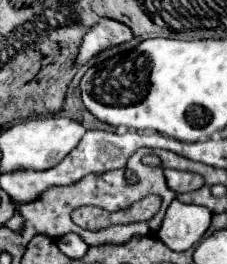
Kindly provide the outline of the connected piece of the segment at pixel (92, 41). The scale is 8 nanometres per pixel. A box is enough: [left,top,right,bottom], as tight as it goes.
[74,18,134,66]

